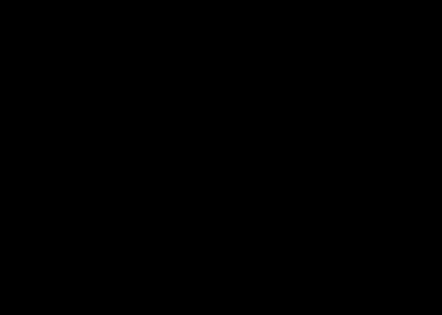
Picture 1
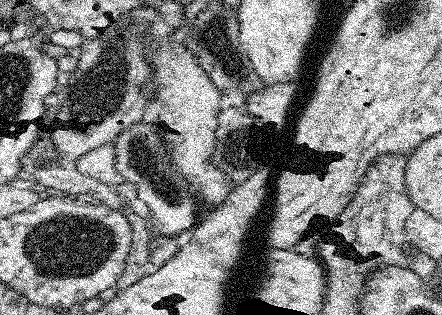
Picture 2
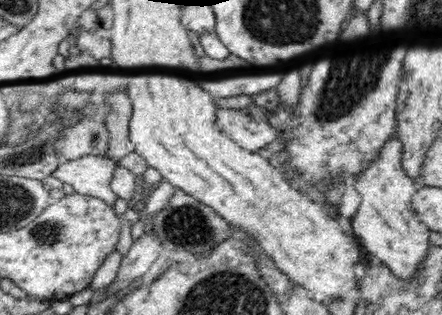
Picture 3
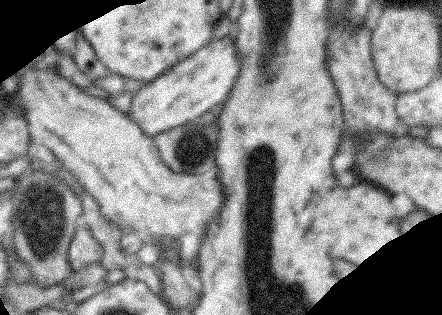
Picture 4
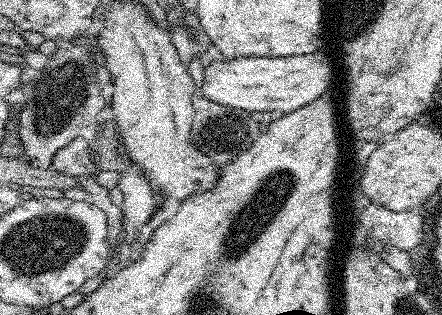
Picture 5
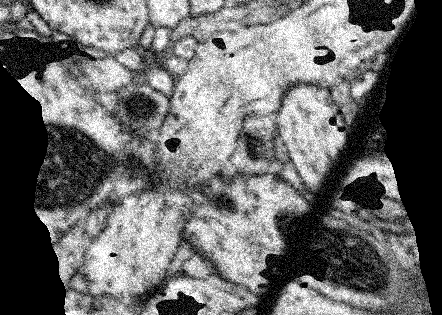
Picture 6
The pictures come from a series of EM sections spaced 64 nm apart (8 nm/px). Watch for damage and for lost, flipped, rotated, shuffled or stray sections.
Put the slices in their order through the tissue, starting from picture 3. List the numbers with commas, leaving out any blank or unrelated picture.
3, 6, 4, 5, 2

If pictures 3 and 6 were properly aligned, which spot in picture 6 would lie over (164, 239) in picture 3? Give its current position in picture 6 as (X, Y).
(119, 90)

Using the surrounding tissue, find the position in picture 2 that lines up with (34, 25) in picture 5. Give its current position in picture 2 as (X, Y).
(64, 25)

